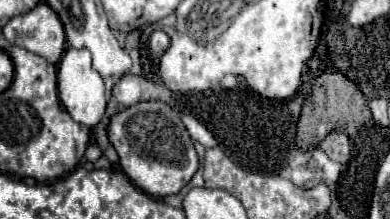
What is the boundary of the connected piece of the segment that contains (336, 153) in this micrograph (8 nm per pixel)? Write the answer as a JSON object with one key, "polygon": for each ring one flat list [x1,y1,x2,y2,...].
{"polygon":[[333,132,329,134,321,144,319,148,335,162,341,162,341,164,347,164,349,160,349,152,351,152,351,144,349,144,349,138,345,132]]}

